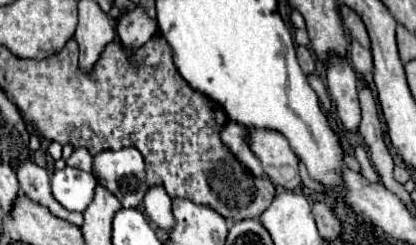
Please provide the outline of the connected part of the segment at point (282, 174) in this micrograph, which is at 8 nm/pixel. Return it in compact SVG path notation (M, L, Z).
M245 128L247 144L251 152L263 164L265 174L275 186L285 190L295 190L301 186L297 156L293 154L287 138L281 132L265 128Z

